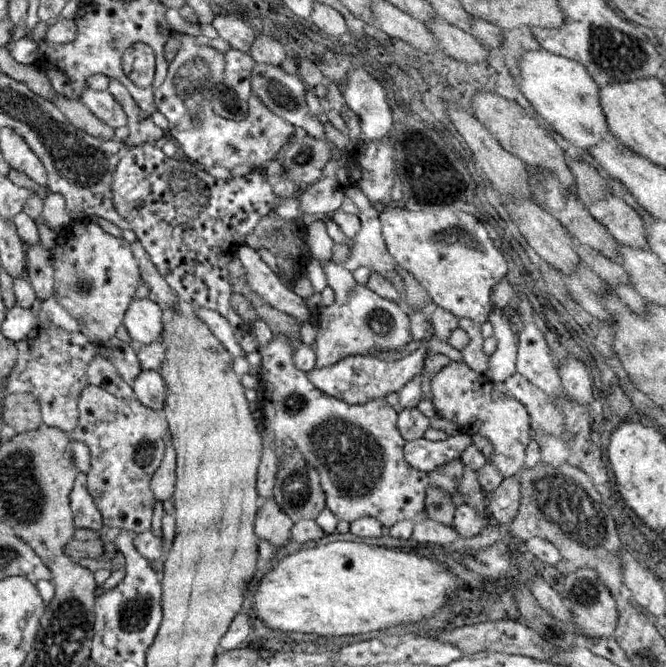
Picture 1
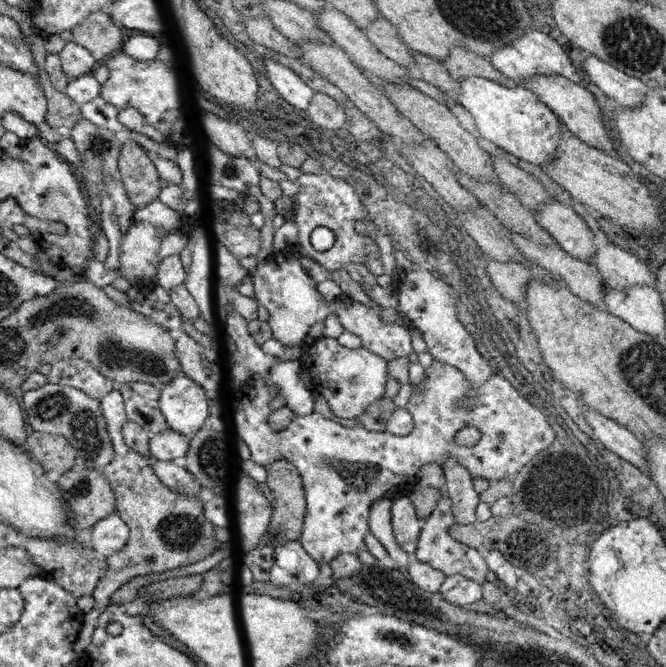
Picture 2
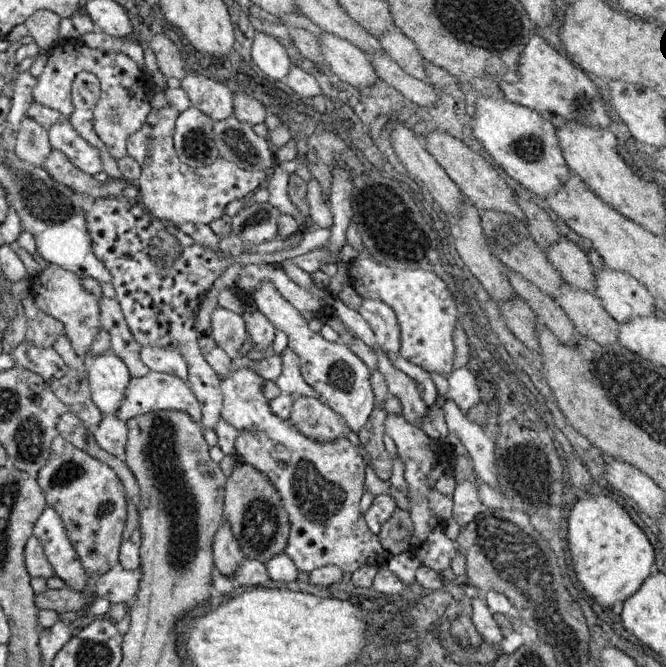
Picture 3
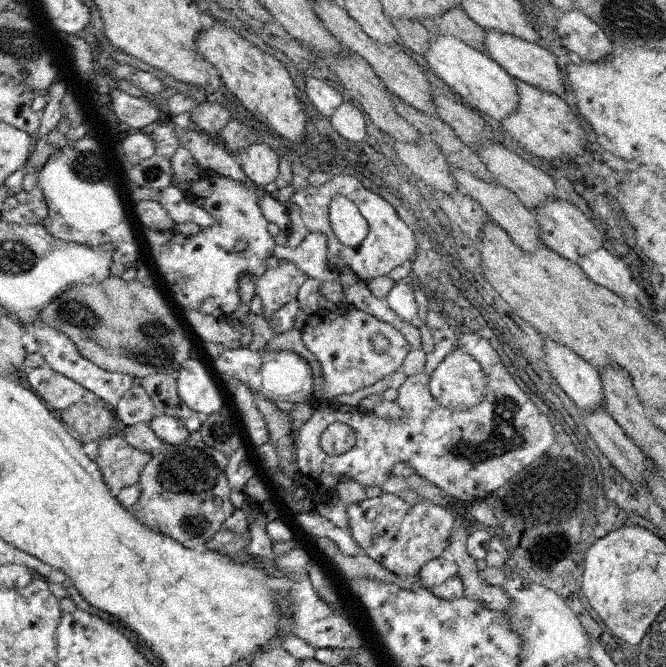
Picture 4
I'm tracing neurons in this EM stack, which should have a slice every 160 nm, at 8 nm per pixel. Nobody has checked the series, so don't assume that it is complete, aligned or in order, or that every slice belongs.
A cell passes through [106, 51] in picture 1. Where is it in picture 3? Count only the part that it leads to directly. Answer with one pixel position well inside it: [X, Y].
[123, 106]

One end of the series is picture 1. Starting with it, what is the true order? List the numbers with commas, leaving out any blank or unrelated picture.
1, 3, 2, 4

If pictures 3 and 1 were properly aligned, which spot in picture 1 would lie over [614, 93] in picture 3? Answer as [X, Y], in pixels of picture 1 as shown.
[643, 33]

